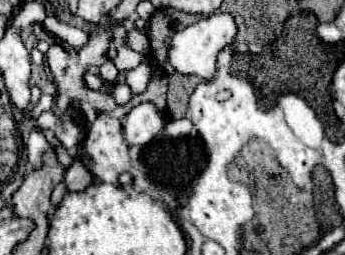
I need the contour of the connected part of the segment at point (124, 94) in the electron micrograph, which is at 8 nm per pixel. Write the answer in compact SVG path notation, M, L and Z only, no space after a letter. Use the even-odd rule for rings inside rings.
M117 84L115 90L113 90L113 96L115 96L115 102L123 106L123 104L127 104L131 100L131 90L129 90L127 84Z

